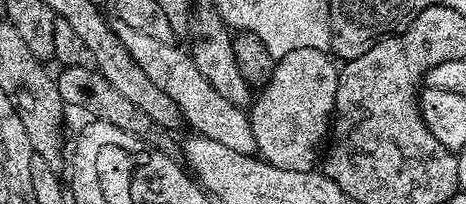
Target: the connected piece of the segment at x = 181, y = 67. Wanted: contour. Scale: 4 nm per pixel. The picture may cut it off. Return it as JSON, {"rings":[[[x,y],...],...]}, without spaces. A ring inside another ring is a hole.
{"rings":[[[118,20],[112,21],[110,27],[117,40],[125,44],[137,68],[141,68],[141,72],[145,72],[145,76],[149,76],[149,80],[153,80],[153,84],[157,84],[157,88],[161,88],[161,92],[165,92],[165,96],[169,96],[173,104],[177,104],[182,119],[195,128],[196,135],[217,140],[217,144],[225,144],[225,148],[233,148],[233,152],[256,153],[255,136],[251,131],[248,111],[225,100],[225,96],[221,96],[221,92],[217,92],[217,88],[213,88],[213,84],[209,84],[205,76],[201,76],[194,57],[188,51],[186,54],[176,44],[157,40],[157,36],[145,36],[145,32],[137,32],[137,28],[129,28],[129,24]]]}

